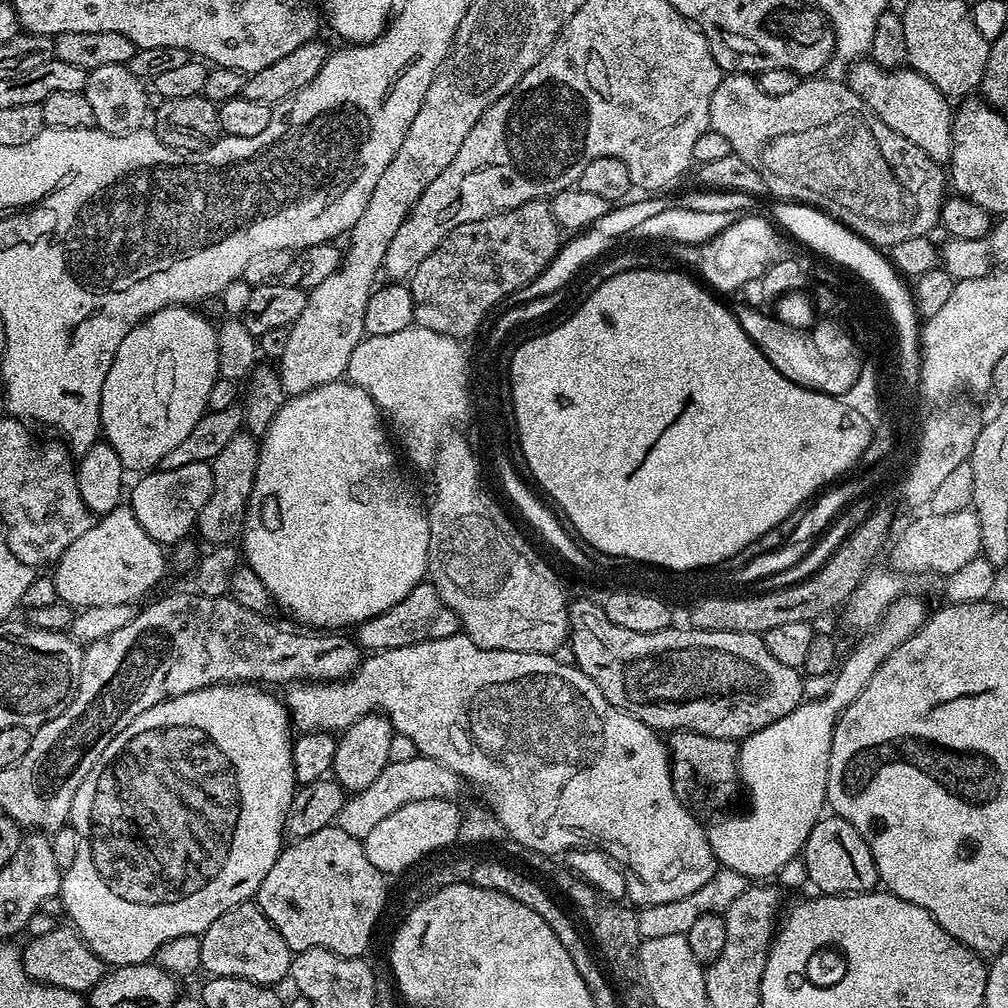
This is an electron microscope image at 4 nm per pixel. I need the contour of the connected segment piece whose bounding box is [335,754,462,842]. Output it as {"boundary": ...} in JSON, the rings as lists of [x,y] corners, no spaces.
{"boundary":[[[411,755],[405,760],[393,759],[384,767],[382,774],[378,774],[378,778],[374,778],[374,782],[366,786],[366,790],[351,793],[336,816],[335,827],[346,830],[346,834],[362,842],[370,834],[370,830],[374,830],[374,826],[382,822],[382,818],[390,818],[394,810],[410,802],[426,798],[446,800],[457,795],[455,792],[462,787],[462,781],[458,774],[454,774],[454,770],[442,766],[436,760],[431,760],[429,756]]]}

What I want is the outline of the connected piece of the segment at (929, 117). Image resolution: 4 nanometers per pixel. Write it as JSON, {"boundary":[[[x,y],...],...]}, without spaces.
{"boundary":[[[868,58],[851,65],[847,72],[846,83],[848,87],[854,90],[854,94],[858,94],[862,98],[862,102],[866,102],[868,109],[879,120],[886,122],[886,126],[890,126],[890,130],[894,130],[902,138],[914,142],[914,146],[918,146],[918,150],[922,150],[930,159],[935,160],[937,164],[944,166],[951,161],[954,108],[953,105],[948,105],[951,104],[949,97],[943,96],[938,90],[938,86],[934,86],[910,66],[901,66],[893,69],[880,68]]]}

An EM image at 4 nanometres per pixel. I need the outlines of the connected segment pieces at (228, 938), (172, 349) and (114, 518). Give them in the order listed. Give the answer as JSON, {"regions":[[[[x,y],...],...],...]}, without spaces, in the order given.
{"regions":[[[[249,902],[239,904],[222,918],[210,922],[210,926],[200,936],[202,946],[201,969],[209,977],[229,976],[230,978],[242,978],[255,984],[279,985],[279,980],[287,981],[292,970],[293,951],[291,946],[278,934],[278,930],[266,918],[266,914],[260,909],[259,904]]],[[[192,306],[163,308],[154,315],[147,316],[138,326],[134,326],[134,330],[130,330],[130,334],[126,334],[126,338],[122,338],[122,346],[118,346],[118,350],[114,354],[114,362],[110,362],[110,374],[106,374],[106,382],[102,382],[102,402],[100,403],[102,436],[107,444],[112,447],[114,454],[118,454],[122,466],[129,473],[143,474],[155,469],[162,462],[162,458],[166,458],[166,454],[170,454],[170,450],[174,450],[174,446],[186,442],[190,430],[194,430],[194,426],[198,426],[198,422],[203,418],[204,413],[208,411],[210,390],[220,374],[218,368],[218,338],[220,333],[215,323],[212,325],[202,313],[195,312],[194,309],[195,307]]],[[[121,506],[99,517],[92,528],[86,530],[86,534],[82,534],[82,538],[70,542],[62,558],[54,565],[56,594],[63,603],[72,605],[76,610],[90,606],[135,605],[136,600],[143,601],[143,596],[147,592],[152,592],[159,586],[160,579],[164,576],[164,560],[166,564],[166,552],[162,545],[150,538],[146,530],[142,530],[138,518],[134,518],[131,507]]]]}

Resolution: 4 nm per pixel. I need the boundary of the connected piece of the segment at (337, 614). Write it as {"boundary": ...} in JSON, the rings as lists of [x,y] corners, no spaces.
{"boundary":[[[338,379],[301,396],[285,399],[274,422],[270,422],[266,434],[260,440],[260,457],[254,478],[254,490],[250,494],[248,509],[244,515],[242,556],[252,567],[254,574],[262,578],[262,586],[270,590],[273,601],[277,605],[281,604],[294,619],[301,620],[304,623],[301,625],[311,626],[316,630],[348,630],[348,627],[351,629],[353,626],[359,626],[370,618],[390,610],[390,606],[398,606],[398,602],[402,602],[402,598],[406,598],[406,594],[410,594],[410,590],[414,590],[414,586],[418,586],[428,576],[429,509],[425,501],[424,504],[420,501],[411,478],[404,476],[403,470],[400,469],[400,464],[396,461],[397,449],[394,444],[392,449],[392,444],[388,441],[389,429],[386,424],[384,429],[383,423],[385,424],[385,421],[382,419],[380,408],[372,401],[370,394],[366,394],[366,390],[362,390],[357,384]]]}

